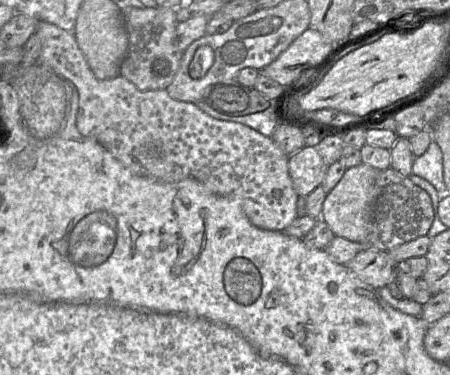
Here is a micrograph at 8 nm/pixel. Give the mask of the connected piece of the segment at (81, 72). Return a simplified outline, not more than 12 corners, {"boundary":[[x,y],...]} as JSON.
{"boundary":[[39,21],[38,63],[78,91],[77,131],[131,172],[194,180],[281,232],[286,155],[166,90],[98,79]]}

